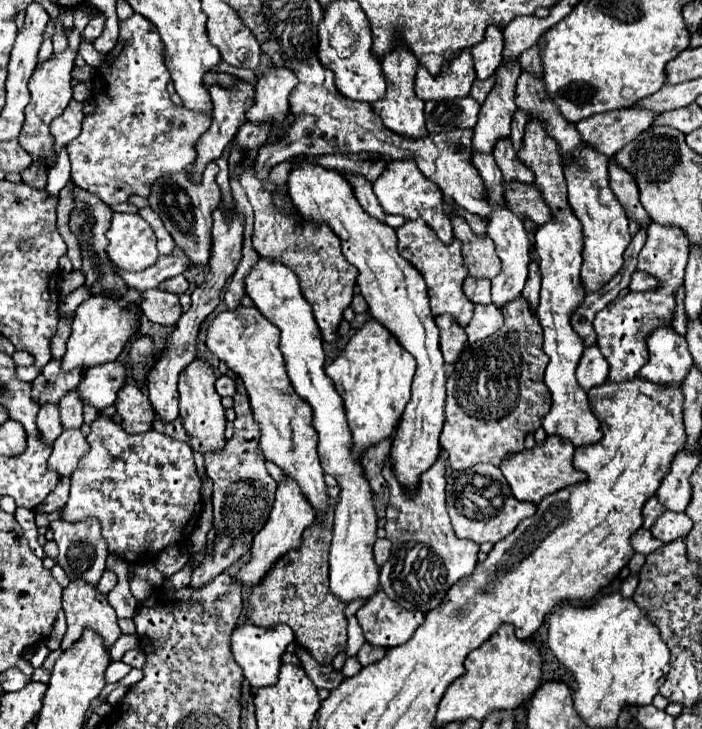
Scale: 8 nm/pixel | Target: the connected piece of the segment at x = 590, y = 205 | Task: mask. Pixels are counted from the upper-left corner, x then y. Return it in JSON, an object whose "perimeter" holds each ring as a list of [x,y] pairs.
{"perimeter":[[[582,147],[574,155],[574,163],[570,163],[564,169],[566,185],[568,185],[568,203],[582,223],[582,235],[584,235],[584,263],[582,263],[582,285],[586,295],[600,291],[616,273],[620,271],[624,263],[624,251],[630,243],[628,233],[628,217],[614,197],[614,193],[608,187],[608,157],[590,149]]]}

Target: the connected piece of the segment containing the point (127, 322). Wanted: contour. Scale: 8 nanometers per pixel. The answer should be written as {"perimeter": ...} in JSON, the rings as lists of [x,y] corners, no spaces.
{"perimeter":[[[128,289],[128,295],[124,295],[124,303],[122,301],[112,301],[108,297],[90,297],[88,301],[84,301],[74,315],[74,323],[72,323],[72,333],[70,339],[66,343],[66,353],[60,361],[62,371],[88,371],[90,367],[102,365],[102,363],[110,363],[116,361],[116,357],[120,355],[120,351],[124,349],[126,341],[130,339],[130,335],[136,329],[136,315],[132,311],[124,311],[126,303],[140,303],[140,293],[134,289]]]}

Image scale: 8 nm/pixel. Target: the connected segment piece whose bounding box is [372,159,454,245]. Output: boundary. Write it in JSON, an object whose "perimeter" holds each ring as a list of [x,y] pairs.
{"perimeter":[[[412,159],[390,161],[384,173],[372,183],[372,187],[386,213],[402,215],[404,219],[424,219],[436,231],[438,239],[442,239],[444,245],[452,243],[454,233],[452,233],[452,223],[442,209],[442,191],[436,187],[436,183],[424,179],[424,175],[418,171]]]}

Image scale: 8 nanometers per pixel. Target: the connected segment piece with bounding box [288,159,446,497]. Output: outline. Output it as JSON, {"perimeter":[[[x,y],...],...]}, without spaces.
{"perimeter":[[[298,161],[288,177],[288,193],[298,207],[298,213],[314,223],[328,225],[342,241],[342,253],[348,263],[358,269],[356,285],[368,303],[368,313],[380,321],[398,343],[414,355],[418,369],[412,381],[412,397],[404,409],[398,429],[392,437],[392,473],[408,497],[418,493],[420,475],[428,471],[440,457],[440,431],[444,425],[446,399],[446,363],[438,345],[438,327],[430,313],[428,289],[420,271],[398,253],[396,231],[370,217],[358,203],[350,183],[332,169],[316,163]]]}

